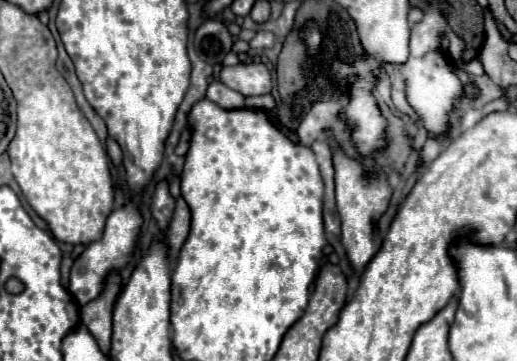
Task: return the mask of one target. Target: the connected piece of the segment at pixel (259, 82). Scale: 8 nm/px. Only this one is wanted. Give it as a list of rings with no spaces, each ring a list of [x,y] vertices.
[[[249,63],[249,65],[235,65],[235,67],[221,67],[219,81],[227,87],[239,91],[245,97],[257,97],[271,93],[271,73],[263,63]]]

